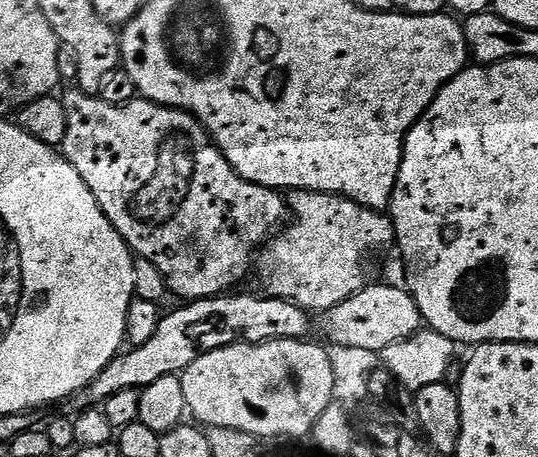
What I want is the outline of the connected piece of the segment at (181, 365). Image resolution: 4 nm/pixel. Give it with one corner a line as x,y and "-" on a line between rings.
234,293
187,301
168,317
167,314
160,316
157,332
153,339
149,339
149,343
141,343
120,352
109,363
109,367
105,367
105,371
93,379
91,385
62,402
62,412
78,415
117,395
117,391
143,390
162,376
181,375
201,354
217,351
221,347
260,345
266,341
301,341
312,336
312,314
300,305
266,295
254,297
251,293

